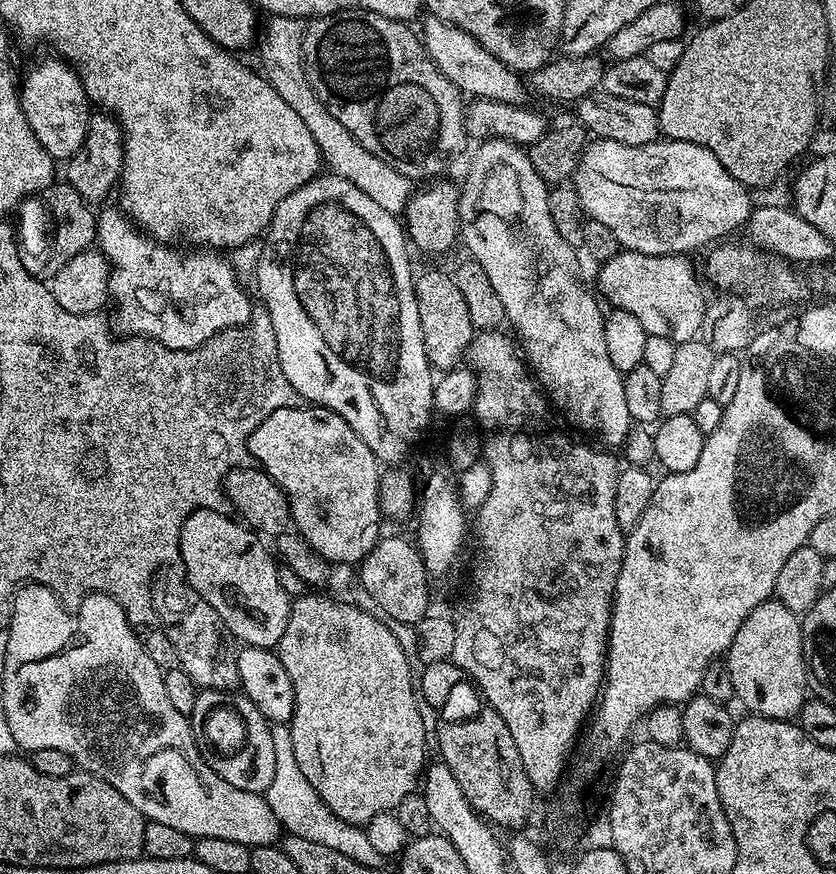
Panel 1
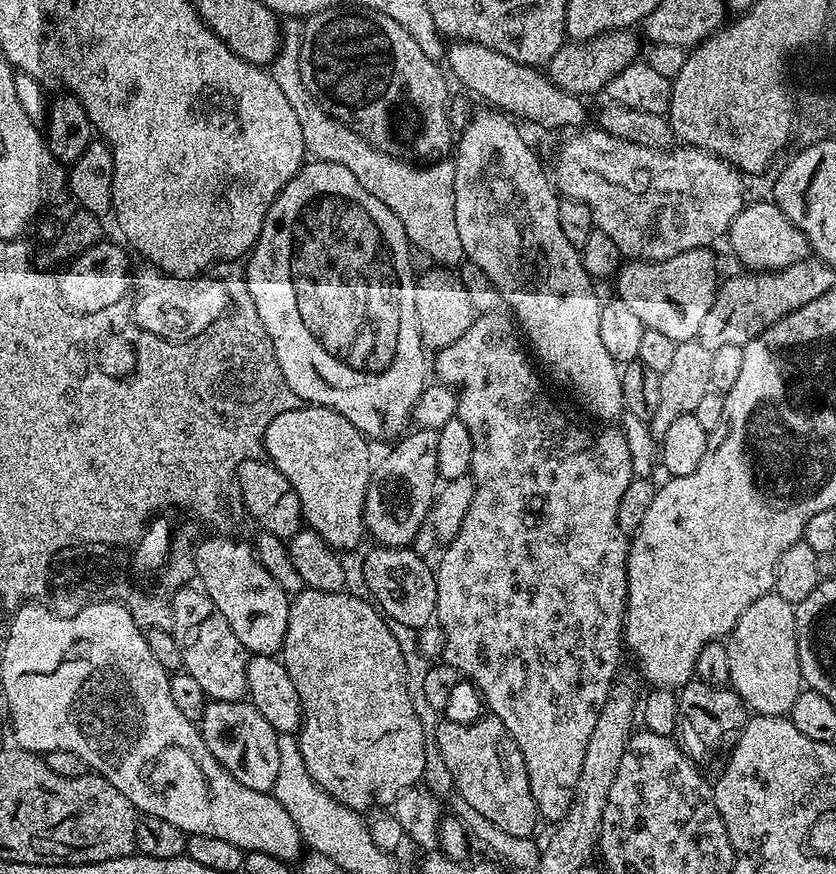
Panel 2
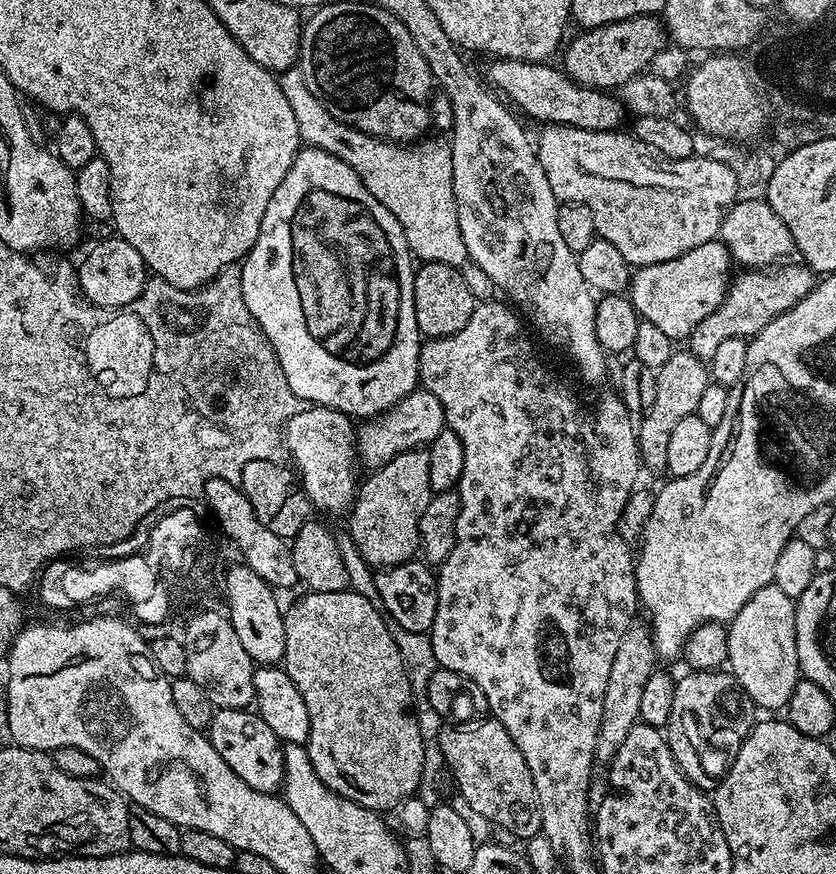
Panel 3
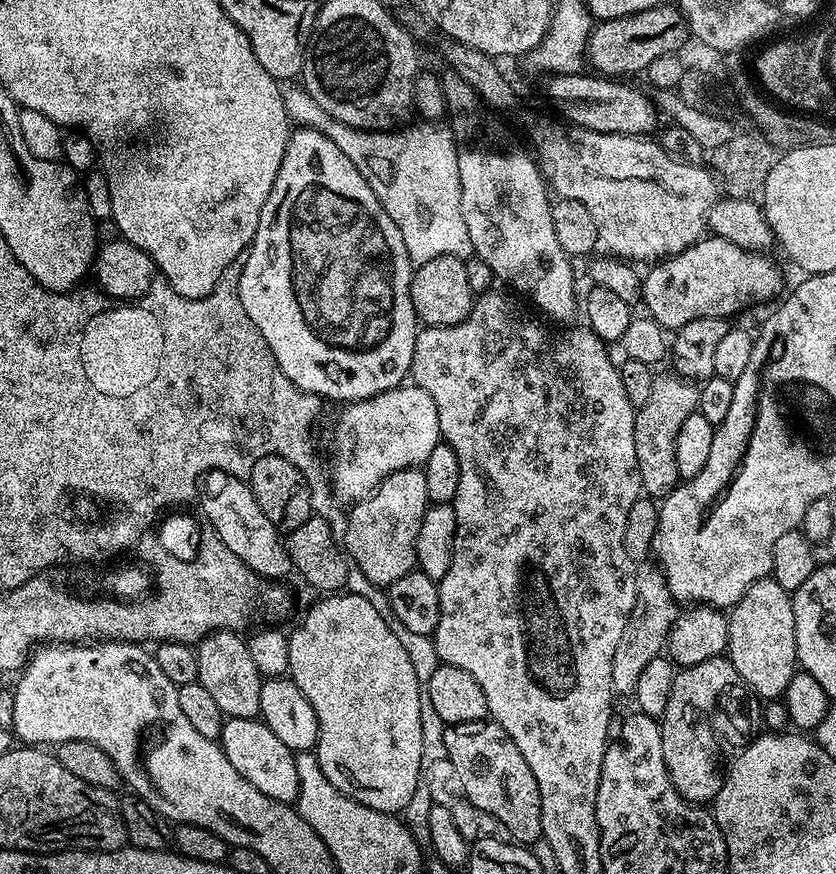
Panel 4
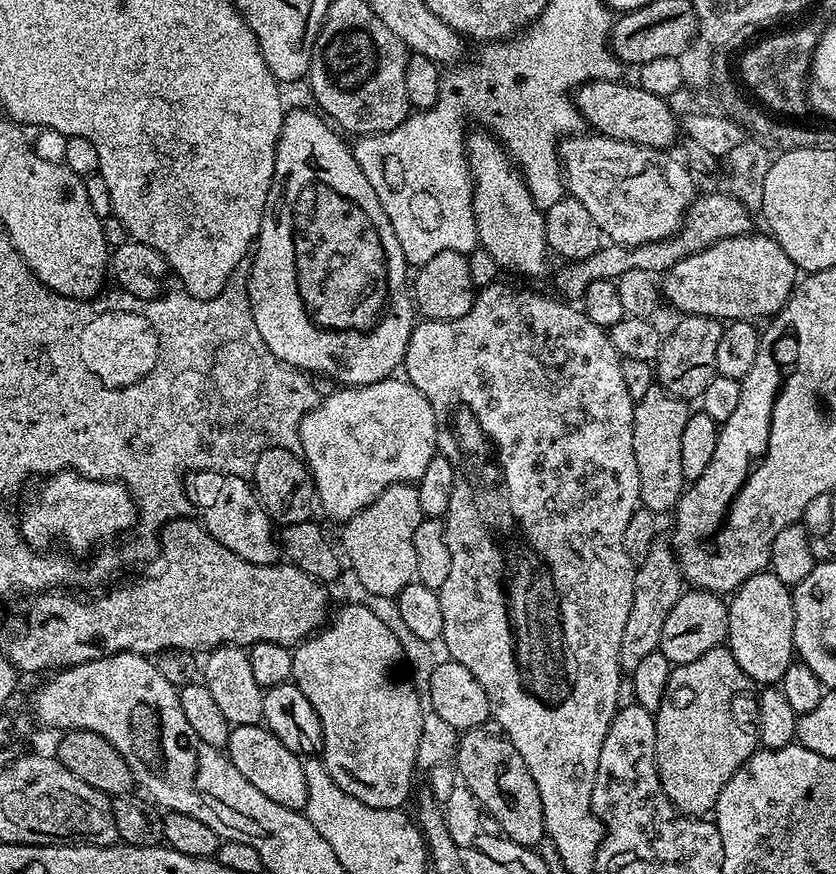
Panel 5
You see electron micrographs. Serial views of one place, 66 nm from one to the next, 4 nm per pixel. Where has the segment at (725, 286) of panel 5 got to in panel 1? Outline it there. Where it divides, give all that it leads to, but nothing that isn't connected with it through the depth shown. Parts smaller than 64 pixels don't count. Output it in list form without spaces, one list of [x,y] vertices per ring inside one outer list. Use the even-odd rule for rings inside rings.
[[[620,250],[615,256],[599,265],[600,277],[596,280],[597,286],[600,287],[599,295],[601,297],[604,295],[612,308],[621,308],[626,310],[626,314],[634,314],[634,318],[638,318],[638,322],[642,322],[648,335],[670,338],[676,345],[685,344],[688,340],[697,339],[698,333],[705,327],[706,309],[705,285],[703,283],[700,285],[696,281],[697,265],[695,268],[688,260],[690,259],[687,255],[654,256]]]

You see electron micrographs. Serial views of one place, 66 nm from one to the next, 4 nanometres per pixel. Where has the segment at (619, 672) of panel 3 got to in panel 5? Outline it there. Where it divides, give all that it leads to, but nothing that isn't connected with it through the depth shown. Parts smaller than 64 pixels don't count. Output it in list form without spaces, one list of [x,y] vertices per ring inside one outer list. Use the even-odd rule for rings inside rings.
[[[667,543],[653,544],[650,554],[646,554],[644,561],[636,568],[634,602],[630,606],[630,618],[626,618],[626,627],[622,629],[622,643],[618,646],[618,662],[625,673],[631,674],[646,654],[659,649],[666,614],[670,614],[674,602],[678,602],[681,591],[682,573],[676,553]]]

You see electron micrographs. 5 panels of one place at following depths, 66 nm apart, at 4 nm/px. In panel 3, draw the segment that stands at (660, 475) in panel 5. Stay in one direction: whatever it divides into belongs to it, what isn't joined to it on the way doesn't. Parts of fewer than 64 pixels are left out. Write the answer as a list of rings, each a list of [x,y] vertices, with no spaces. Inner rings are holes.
[[[674,350],[670,354],[666,366],[656,369],[658,395],[654,397],[654,406],[643,413],[636,430],[636,441],[640,451],[640,462],[645,469],[663,473],[667,469],[667,454],[669,453],[670,433],[682,418],[694,416],[698,410],[698,401],[710,383],[710,373],[705,361],[700,360],[692,351]]]

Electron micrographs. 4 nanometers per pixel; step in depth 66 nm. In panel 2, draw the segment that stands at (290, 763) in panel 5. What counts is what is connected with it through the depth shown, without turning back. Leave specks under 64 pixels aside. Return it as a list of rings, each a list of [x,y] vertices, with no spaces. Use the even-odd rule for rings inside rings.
[[[247,699],[238,702],[209,700],[202,718],[198,722],[198,727],[210,754],[214,754],[216,761],[231,776],[238,778],[238,782],[242,782],[242,786],[250,786],[250,790],[259,792],[271,792],[274,778],[278,778],[278,733],[270,726],[270,722],[266,722],[266,718],[262,718],[262,714],[258,714],[258,710],[251,702]]]

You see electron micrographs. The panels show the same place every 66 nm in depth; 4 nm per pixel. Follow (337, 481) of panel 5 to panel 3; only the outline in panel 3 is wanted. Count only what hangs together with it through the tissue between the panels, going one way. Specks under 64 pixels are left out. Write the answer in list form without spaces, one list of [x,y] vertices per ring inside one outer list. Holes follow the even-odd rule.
[[[417,390],[406,394],[393,408],[363,421],[356,433],[356,451],[361,465],[375,470],[390,462],[398,454],[423,449],[446,427],[442,402],[432,392]]]

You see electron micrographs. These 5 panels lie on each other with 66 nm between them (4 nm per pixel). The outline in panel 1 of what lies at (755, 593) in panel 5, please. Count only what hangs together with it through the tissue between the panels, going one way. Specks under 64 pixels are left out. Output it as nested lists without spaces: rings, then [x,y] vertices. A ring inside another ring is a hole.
[[[775,598],[750,610],[746,622],[738,626],[734,642],[730,642],[726,663],[730,682],[734,682],[735,699],[748,707],[749,713],[771,720],[792,720],[799,717],[800,707],[810,692],[808,666],[802,650],[801,617]]]

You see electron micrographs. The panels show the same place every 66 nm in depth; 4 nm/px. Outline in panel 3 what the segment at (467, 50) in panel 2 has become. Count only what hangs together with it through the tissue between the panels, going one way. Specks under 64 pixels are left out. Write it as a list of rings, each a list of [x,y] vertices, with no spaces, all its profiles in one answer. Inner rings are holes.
[[[499,58],[488,61],[487,79],[503,99],[515,105],[521,113],[524,111],[526,115],[540,120],[541,125],[565,124],[590,131],[613,131],[621,127],[620,119],[626,116],[625,107],[611,91],[584,88],[559,67],[551,68],[551,63],[525,63],[522,59]]]

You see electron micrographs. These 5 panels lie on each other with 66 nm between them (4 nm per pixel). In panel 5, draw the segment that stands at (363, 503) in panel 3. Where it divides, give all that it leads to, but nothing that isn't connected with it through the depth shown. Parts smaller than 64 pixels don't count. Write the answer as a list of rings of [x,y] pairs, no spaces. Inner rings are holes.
[[[415,483],[395,484],[370,506],[366,506],[349,520],[343,521],[339,543],[342,545],[346,564],[358,576],[362,585],[373,594],[396,597],[407,584],[416,580],[418,558],[414,558],[414,530],[426,519],[418,502]],[[344,543],[344,548],[343,544]],[[348,555],[348,556],[347,556]]]

